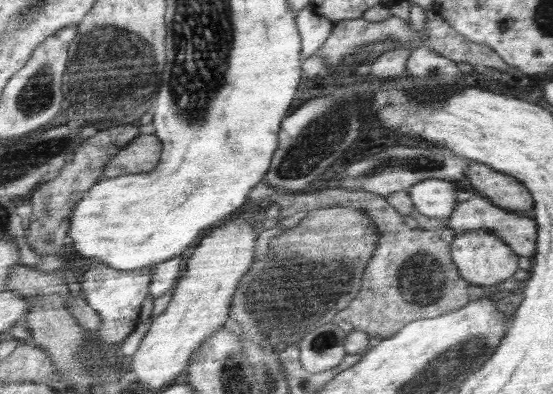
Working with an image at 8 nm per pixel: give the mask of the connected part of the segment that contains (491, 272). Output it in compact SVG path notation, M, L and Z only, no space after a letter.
M486 228L460 231L451 241L452 261L460 276L476 285L493 286L509 277L516 281L528 278L530 271L520 269L519 256L504 240L500 240L500 236Z

